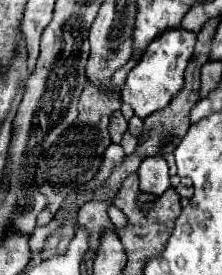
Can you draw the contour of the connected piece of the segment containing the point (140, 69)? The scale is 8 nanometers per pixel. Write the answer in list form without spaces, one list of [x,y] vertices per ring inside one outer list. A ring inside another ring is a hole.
[[[182,28],[166,30],[162,36],[158,36],[146,48],[138,64],[130,70],[126,84],[122,86],[122,102],[130,104],[134,108],[134,114],[140,118],[146,118],[156,110],[162,110],[170,102],[170,96],[174,96],[182,88],[182,74],[186,70],[190,56],[194,54],[194,44],[196,44],[196,34]]]

